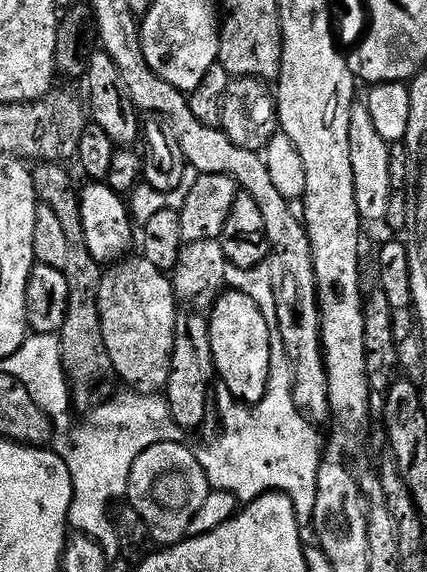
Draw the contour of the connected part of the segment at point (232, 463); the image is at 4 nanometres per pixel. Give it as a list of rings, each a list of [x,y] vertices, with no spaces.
[[[228,264],[224,270],[224,282],[233,291],[246,293],[254,298],[270,327],[270,368],[266,394],[262,402],[253,405],[248,416],[236,416],[232,420],[232,431],[224,432],[218,440],[219,444],[228,444],[228,480],[212,480],[212,476],[220,476],[216,472],[216,456],[220,452],[215,446],[197,453],[199,462],[207,476],[213,491],[229,492],[237,501],[249,504],[268,492],[281,491],[291,495],[293,499],[309,499],[315,493],[317,475],[323,457],[322,440],[318,438],[317,428],[300,411],[293,398],[291,364],[286,354],[285,342],[281,336],[281,328],[277,324],[276,291],[274,272],[271,267],[260,265],[257,268],[245,269]]]

